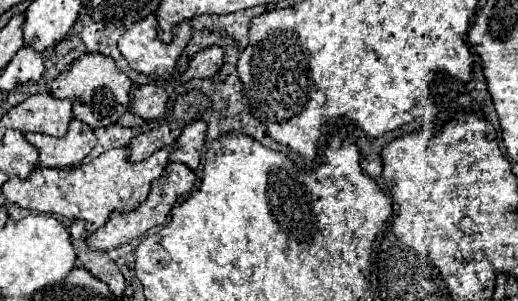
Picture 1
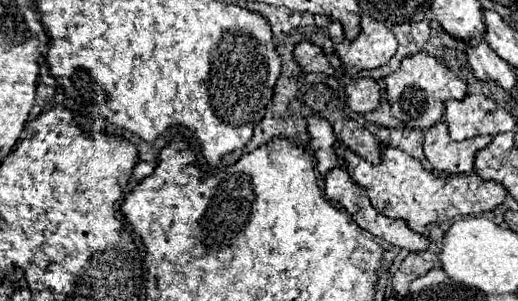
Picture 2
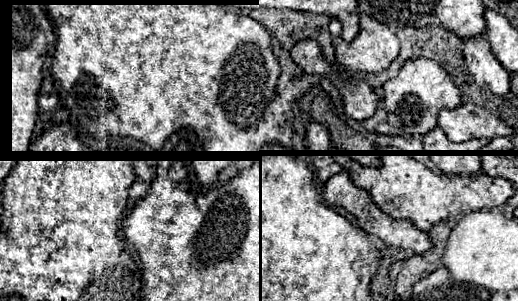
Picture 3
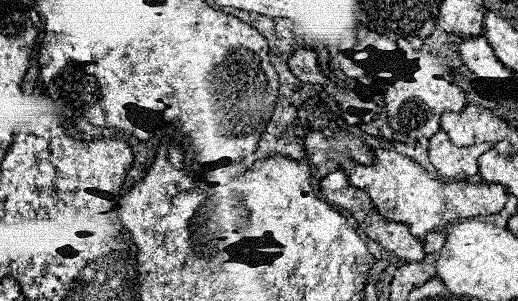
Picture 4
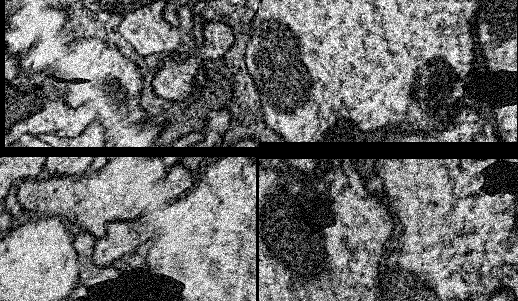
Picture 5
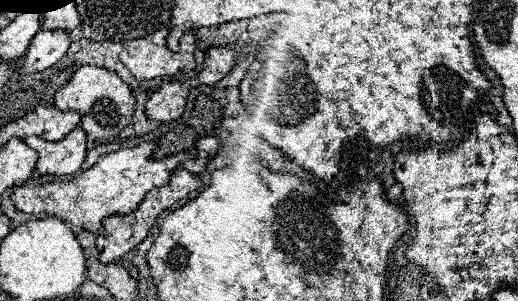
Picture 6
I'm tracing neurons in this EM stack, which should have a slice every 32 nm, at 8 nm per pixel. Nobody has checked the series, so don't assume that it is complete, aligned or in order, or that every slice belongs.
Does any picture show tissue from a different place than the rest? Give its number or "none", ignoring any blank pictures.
none

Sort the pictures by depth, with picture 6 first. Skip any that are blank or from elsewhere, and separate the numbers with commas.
6, 5, 4, 3, 2, 1

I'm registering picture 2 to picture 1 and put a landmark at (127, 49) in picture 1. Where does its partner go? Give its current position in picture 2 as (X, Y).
(389, 47)

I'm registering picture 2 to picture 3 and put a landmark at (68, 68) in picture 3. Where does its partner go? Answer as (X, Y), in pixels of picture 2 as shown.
(62, 64)

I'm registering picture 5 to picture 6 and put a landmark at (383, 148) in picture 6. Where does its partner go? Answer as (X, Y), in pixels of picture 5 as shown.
(367, 135)

